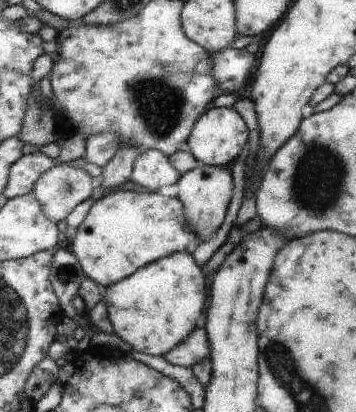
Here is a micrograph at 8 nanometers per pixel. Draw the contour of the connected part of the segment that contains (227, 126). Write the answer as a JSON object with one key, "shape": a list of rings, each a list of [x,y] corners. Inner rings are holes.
{"shape":[[[214,107],[210,109],[195,123],[194,130],[188,140],[192,154],[204,165],[215,167],[231,167],[244,146],[248,144],[250,130],[244,122],[244,118],[233,107]]]}

